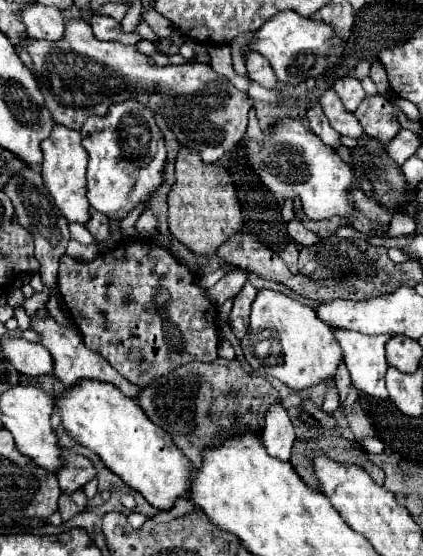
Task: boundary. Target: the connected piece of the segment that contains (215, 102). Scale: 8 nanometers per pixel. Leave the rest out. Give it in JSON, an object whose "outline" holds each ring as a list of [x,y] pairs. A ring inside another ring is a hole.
{"outline":[[[67,20],[65,38],[59,42],[29,40],[23,48],[35,64],[45,106],[57,124],[71,130],[79,130],[93,114],[103,116],[111,104],[133,98],[153,110],[153,114],[161,112],[177,142],[199,152],[203,162],[219,162],[245,136],[247,114],[251,110],[247,92],[237,90],[207,64],[155,66],[135,46],[95,40],[85,20]],[[167,90],[169,94],[163,94]]]}

